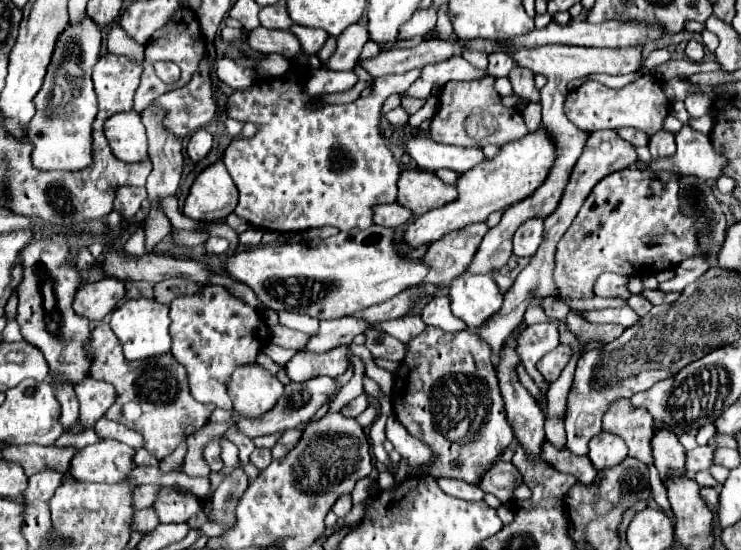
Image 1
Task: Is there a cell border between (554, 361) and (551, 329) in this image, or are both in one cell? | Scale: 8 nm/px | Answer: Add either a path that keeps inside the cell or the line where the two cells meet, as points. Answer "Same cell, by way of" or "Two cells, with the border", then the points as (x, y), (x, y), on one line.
Two cells, with the border (550, 383), (544, 379), (543, 375), (540, 375), (536, 365), (540, 359), (543, 359), (543, 356), (555, 350), (560, 343)

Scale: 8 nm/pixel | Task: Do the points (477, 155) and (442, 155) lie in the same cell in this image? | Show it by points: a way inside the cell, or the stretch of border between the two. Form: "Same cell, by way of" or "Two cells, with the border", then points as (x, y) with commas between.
Same cell, by way of (460, 156)

